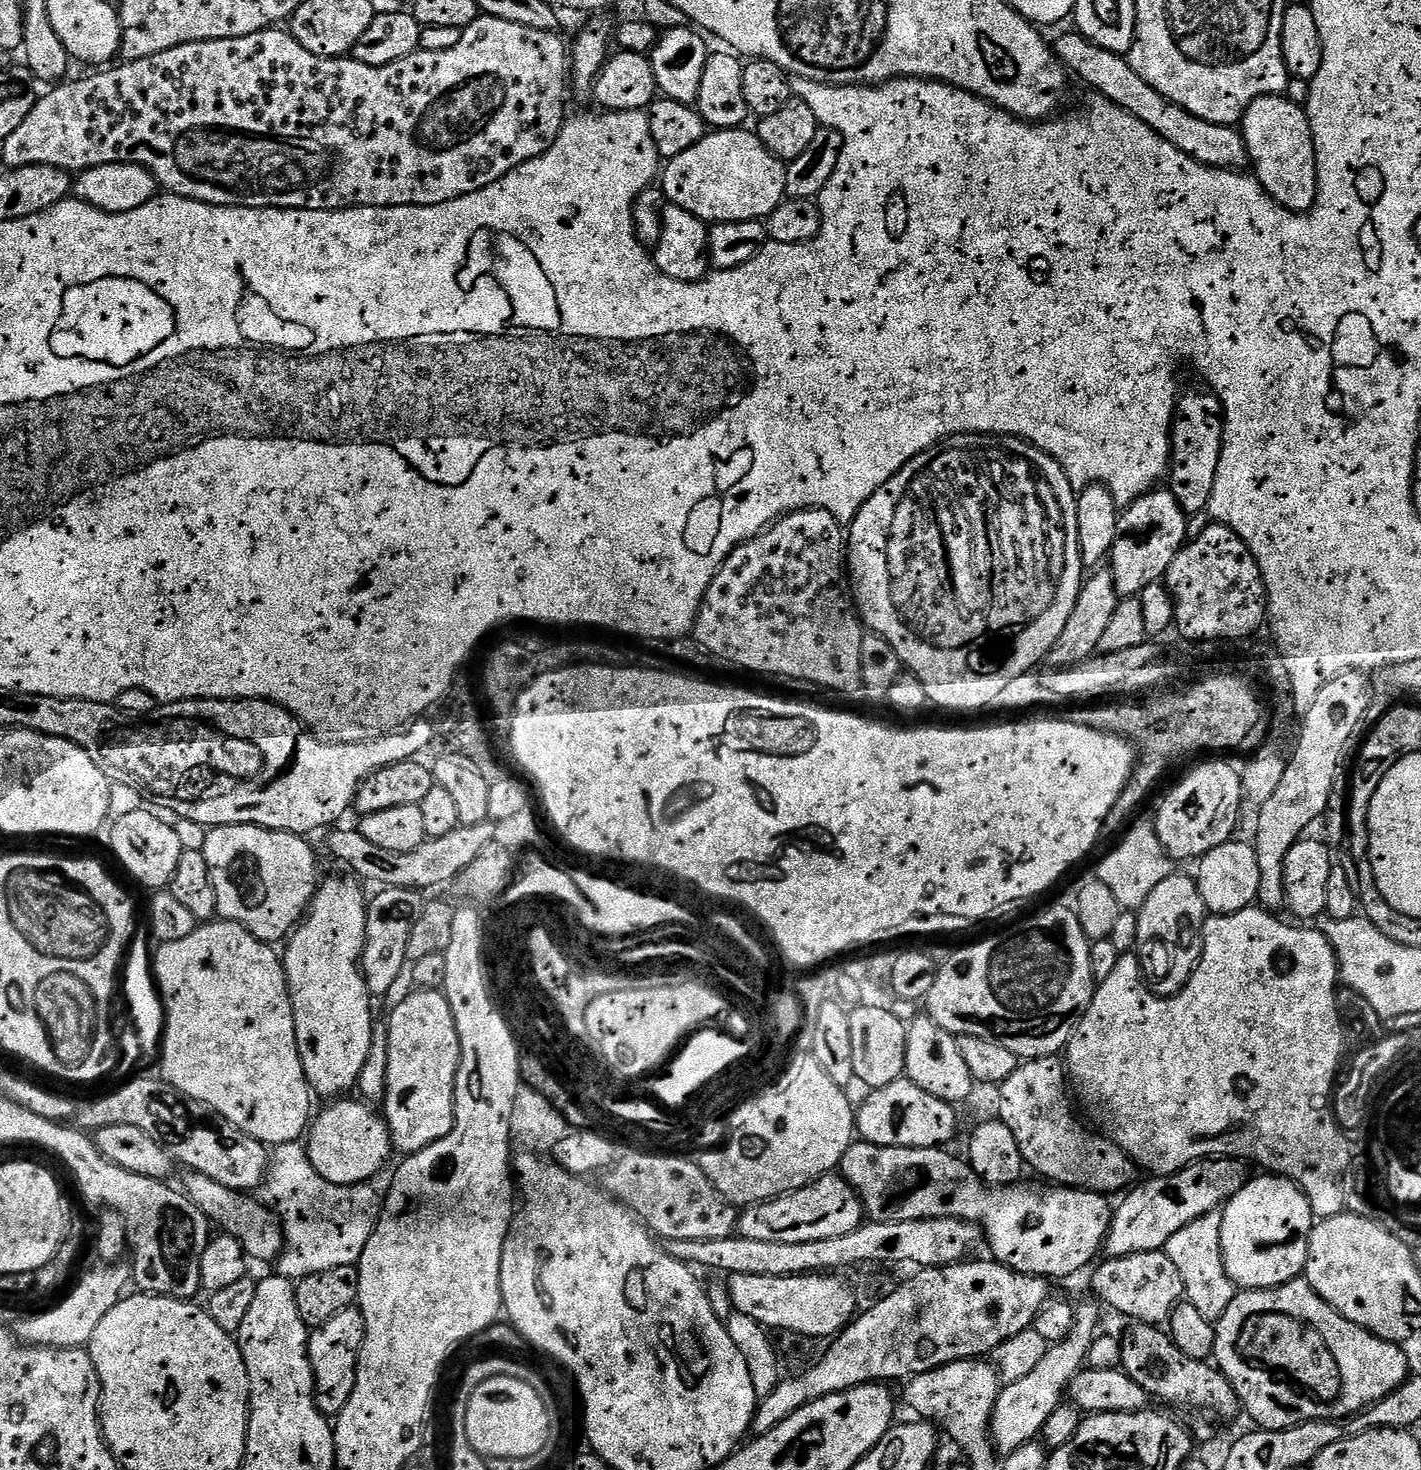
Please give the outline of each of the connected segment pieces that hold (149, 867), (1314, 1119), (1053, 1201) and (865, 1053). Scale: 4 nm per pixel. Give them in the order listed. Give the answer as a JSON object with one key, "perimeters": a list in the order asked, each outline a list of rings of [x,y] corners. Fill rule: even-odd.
{"perimeters":[[[[141,810],[128,814],[111,825],[110,852],[120,859],[120,864],[140,884],[151,890],[160,890],[171,885],[172,875],[178,866],[182,851],[178,834],[171,823],[159,820],[152,812]]],[[[1253,906],[1251,908],[1243,908],[1238,910],[1234,914],[1229,916],[1218,916],[1215,914],[1209,915],[1204,922],[1204,949],[1200,955],[1200,965],[1194,970],[1194,974],[1188,979],[1187,986],[1181,990],[1176,996],[1169,996],[1167,998],[1161,998],[1152,995],[1148,990],[1147,984],[1144,983],[1140,975],[1140,961],[1135,955],[1124,954],[1121,955],[1118,966],[1114,966],[1113,972],[1110,974],[1110,978],[1106,978],[1106,982],[1097,984],[1096,992],[1092,995],[1092,1001],[1090,1006],[1086,1010],[1086,1014],[1080,1020],[1080,1025],[1076,1027],[1075,1032],[1072,1034],[1071,1040],[1068,1041],[1068,1046],[1066,1049],[1066,1072],[1070,1077],[1071,1087],[1074,1089],[1076,1087],[1076,1092],[1080,1095],[1080,1100],[1082,1103],[1088,1107],[1088,1112],[1090,1115],[1096,1119],[1095,1127],[1103,1132],[1103,1135],[1107,1139],[1111,1140],[1112,1143],[1119,1146],[1126,1155],[1128,1159],[1135,1162],[1137,1165],[1140,1164],[1144,1168],[1149,1168],[1149,1173],[1152,1174],[1167,1174],[1169,1172],[1179,1172],[1180,1169],[1188,1167],[1190,1164],[1195,1164],[1197,1160],[1206,1160],[1209,1158],[1239,1158],[1245,1162],[1251,1162],[1253,1165],[1261,1164],[1261,1169],[1267,1170],[1272,1174],[1279,1174],[1281,1176],[1286,1176],[1288,1179],[1294,1181],[1300,1189],[1306,1194],[1306,1198],[1312,1204],[1312,1215],[1313,1217],[1319,1218],[1320,1220],[1325,1220],[1326,1218],[1334,1218],[1335,1216],[1341,1215],[1345,1211],[1346,1196],[1344,1190],[1340,1184],[1340,1172],[1342,1172],[1341,1158],[1337,1155],[1336,1147],[1338,1146],[1338,1139],[1336,1131],[1333,1131],[1333,1126],[1331,1120],[1329,1120],[1328,1113],[1324,1112],[1325,1104],[1325,1092],[1328,1091],[1328,1081],[1329,1075],[1332,1069],[1336,1067],[1336,1059],[1338,1054],[1345,1051],[1346,1039],[1344,1040],[1344,1028],[1340,1025],[1340,1016],[1342,1018],[1341,1009],[1338,1007],[1338,996],[1332,993],[1332,972],[1334,976],[1334,961],[1336,959],[1336,951],[1332,949],[1332,943],[1326,939],[1315,927],[1312,926],[1296,926],[1300,928],[1291,928],[1288,924],[1283,924],[1279,920],[1279,915],[1273,914],[1271,911],[1265,910],[1259,906]],[[1280,959],[1289,960],[1292,965],[1289,966],[1285,972],[1279,972],[1276,969],[1276,963]]],[[[853,1142],[846,1150],[846,1154],[840,1160],[838,1169],[839,1175],[843,1176],[849,1186],[856,1191],[858,1198],[864,1204],[864,1211],[872,1220],[878,1222],[918,1222],[919,1220],[933,1220],[934,1218],[946,1218],[956,1216],[959,1220],[968,1220],[972,1224],[979,1224],[985,1237],[986,1248],[989,1248],[991,1259],[997,1264],[1004,1264],[1008,1268],[1013,1268],[1015,1272],[1021,1272],[1024,1276],[1042,1276],[1049,1281],[1055,1282],[1063,1276],[1072,1276],[1075,1272],[1080,1272],[1088,1263],[1091,1265],[1097,1259],[1096,1255],[1101,1255],[1104,1247],[1104,1240],[1108,1236],[1108,1231],[1112,1226],[1113,1205],[1108,1205],[1109,1197],[1099,1192],[1086,1192],[1083,1188],[1070,1188],[1067,1186],[1044,1186],[1048,1188],[1035,1188],[1032,1184],[1017,1182],[1007,1186],[992,1186],[984,1181],[976,1179],[971,1174],[964,1176],[965,1169],[962,1167],[962,1160],[956,1156],[951,1156],[948,1150],[939,1148],[891,1148],[890,1146],[878,1146],[877,1144],[866,1144],[863,1142]]],[[[869,1004],[853,1007],[849,1011],[848,1021],[850,1022],[850,1040],[853,1045],[853,1065],[856,1080],[859,1083],[862,1082],[866,1086],[865,1089],[876,1091],[882,1086],[888,1086],[890,1082],[901,1079],[906,1070],[907,1025],[896,1018],[889,1007],[869,1006]]]]}

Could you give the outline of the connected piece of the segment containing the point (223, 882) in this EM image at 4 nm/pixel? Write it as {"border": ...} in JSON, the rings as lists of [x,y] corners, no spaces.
{"border":[[[231,824],[211,829],[204,857],[214,886],[221,920],[241,924],[265,944],[275,945],[292,935],[316,895],[316,856],[309,841],[292,832],[275,832],[253,824]]]}

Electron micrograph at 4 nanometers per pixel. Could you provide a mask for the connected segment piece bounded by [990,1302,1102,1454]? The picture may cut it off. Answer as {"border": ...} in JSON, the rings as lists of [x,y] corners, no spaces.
{"border":[[[1091,1303],[1075,1305],[1076,1321],[1067,1340],[1051,1345],[1030,1374],[1001,1387],[990,1425],[990,1435],[997,1453],[1007,1454],[1018,1450],[1018,1446],[1035,1441],[1044,1431],[1046,1418],[1050,1418],[1050,1414],[1060,1407],[1073,1378],[1085,1367],[1090,1346],[1098,1335],[1096,1327],[1100,1324],[1102,1308],[1099,1303]]]}

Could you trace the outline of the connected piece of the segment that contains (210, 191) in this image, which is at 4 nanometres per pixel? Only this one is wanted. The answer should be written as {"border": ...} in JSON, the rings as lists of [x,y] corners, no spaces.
{"border":[[[482,14],[469,28],[463,29],[462,42],[451,50],[419,51],[377,68],[366,66],[354,58],[335,60],[310,54],[310,50],[298,46],[291,31],[280,26],[267,28],[258,34],[246,34],[242,38],[190,42],[174,46],[174,50],[162,50],[162,54],[150,58],[121,63],[121,68],[112,66],[97,71],[100,72],[97,76],[88,76],[85,80],[69,79],[57,83],[44,97],[41,95],[37,99],[30,114],[26,114],[26,122],[22,122],[22,126],[2,142],[3,167],[11,170],[22,166],[54,166],[69,174],[85,171],[80,177],[75,177],[75,199],[110,214],[126,214],[138,210],[138,206],[146,206],[146,202],[158,194],[156,180],[164,187],[161,189],[165,193],[203,204],[235,208],[305,208],[339,212],[342,208],[445,204],[498,182],[498,178],[510,174],[510,170],[550,150],[564,129],[564,80],[566,84],[570,76],[570,52],[558,37],[556,32],[530,30],[530,26],[518,26],[518,22],[502,22],[502,18]]]}

